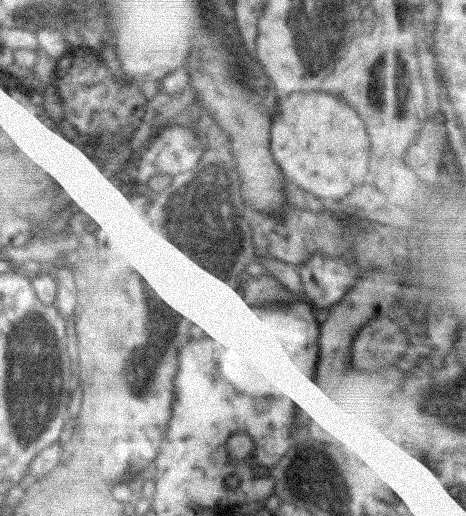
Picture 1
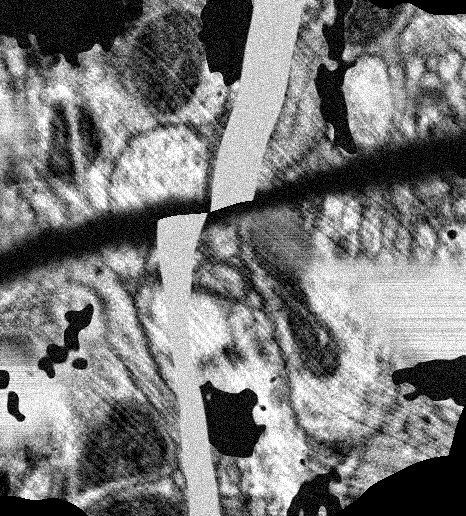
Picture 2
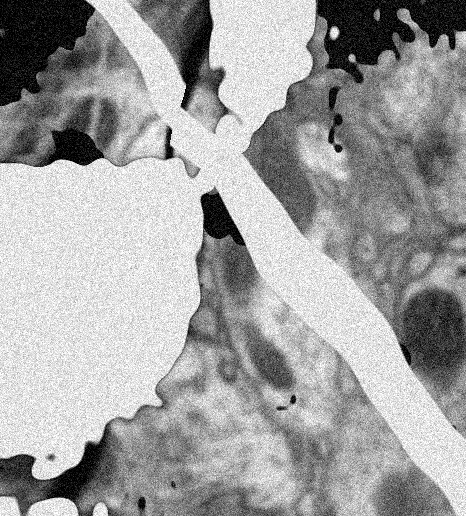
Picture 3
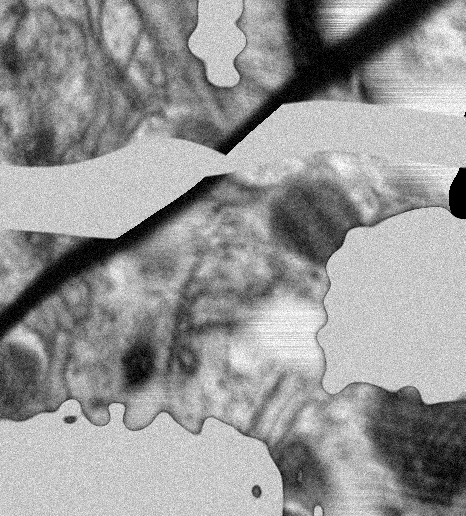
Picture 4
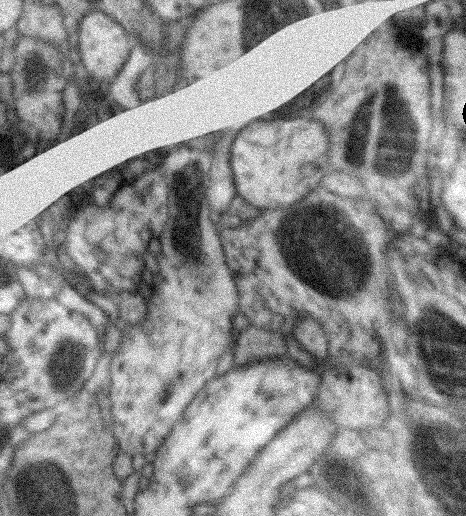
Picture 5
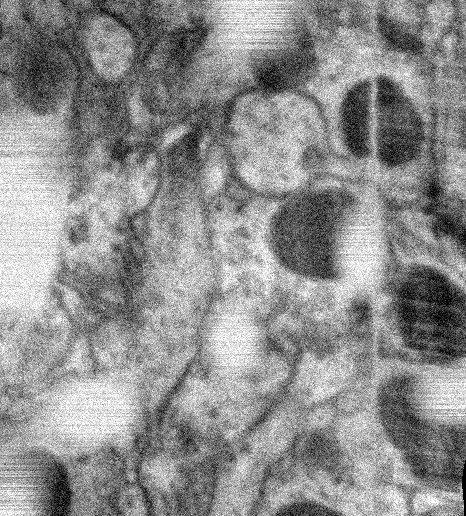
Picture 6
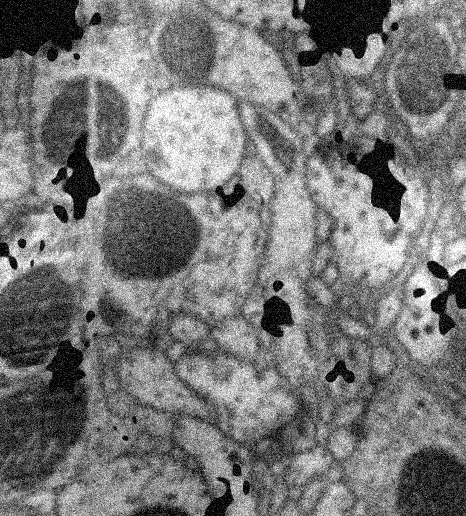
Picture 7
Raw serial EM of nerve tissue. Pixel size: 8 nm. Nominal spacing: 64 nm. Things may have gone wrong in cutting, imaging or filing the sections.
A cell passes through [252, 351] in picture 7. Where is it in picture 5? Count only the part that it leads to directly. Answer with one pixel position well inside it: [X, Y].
[256, 344]

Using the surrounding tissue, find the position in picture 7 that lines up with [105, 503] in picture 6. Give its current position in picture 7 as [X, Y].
[360, 503]

